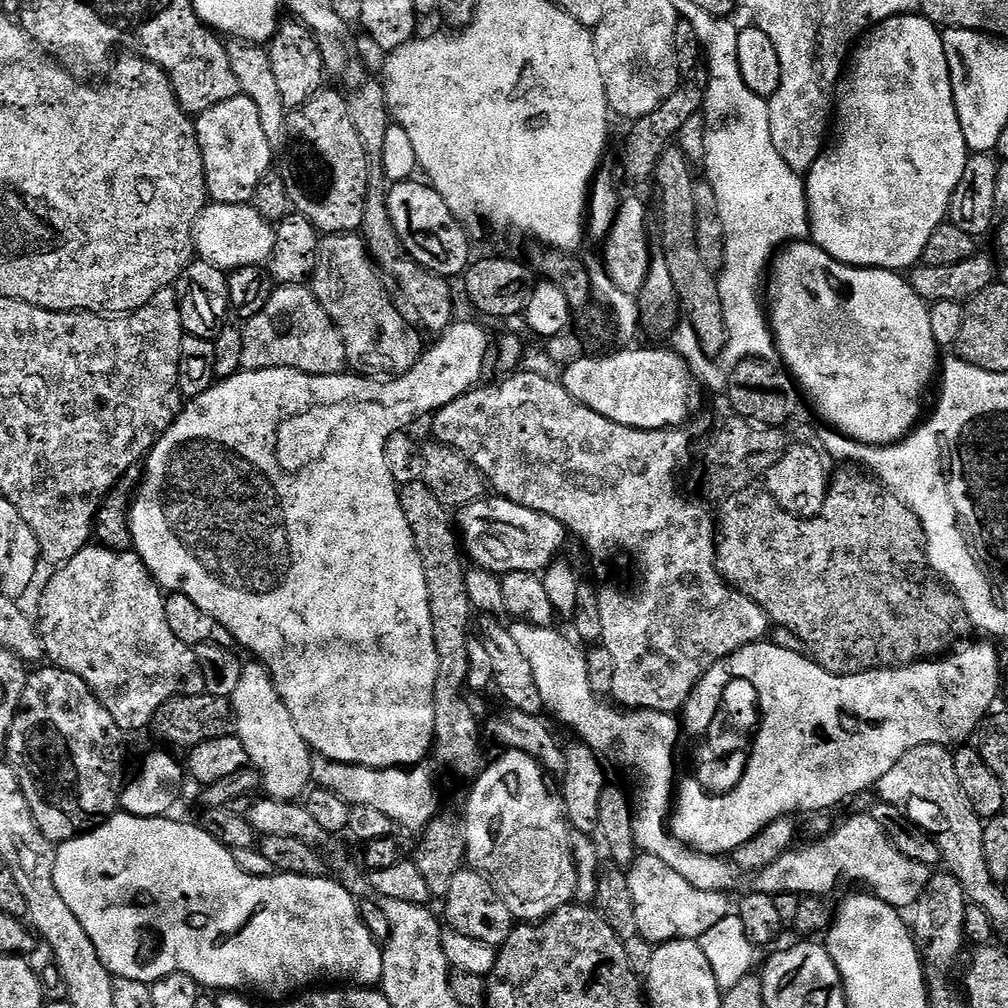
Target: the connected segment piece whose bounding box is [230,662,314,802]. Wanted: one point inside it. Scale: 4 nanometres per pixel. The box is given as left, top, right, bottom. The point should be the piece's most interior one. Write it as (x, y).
(284, 760)

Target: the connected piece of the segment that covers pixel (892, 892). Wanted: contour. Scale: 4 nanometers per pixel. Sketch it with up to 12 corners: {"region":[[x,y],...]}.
{"region":[[870,814],[839,821],[751,877],[751,891],[828,898],[843,880],[911,909],[933,869]]}

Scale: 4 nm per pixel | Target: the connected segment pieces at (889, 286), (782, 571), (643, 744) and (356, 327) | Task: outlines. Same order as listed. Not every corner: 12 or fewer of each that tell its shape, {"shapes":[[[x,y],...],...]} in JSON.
{"shapes":[[[811,242],[766,280],[783,367],[860,443],[900,443],[942,356],[899,271]],[[859,467],[812,519],[719,508],[716,569],[836,676],[969,631]],[[556,626],[511,629],[544,708],[620,768],[637,849],[698,890],[734,887],[734,863],[670,831],[671,712],[596,696],[585,649]],[[325,235],[310,287],[353,373],[403,374],[404,328],[363,235]]]}

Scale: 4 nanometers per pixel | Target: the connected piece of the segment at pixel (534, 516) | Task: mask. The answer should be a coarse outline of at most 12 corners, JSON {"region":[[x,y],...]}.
{"region":[[503,498],[459,509],[475,567],[540,574],[563,553],[554,518]]}

